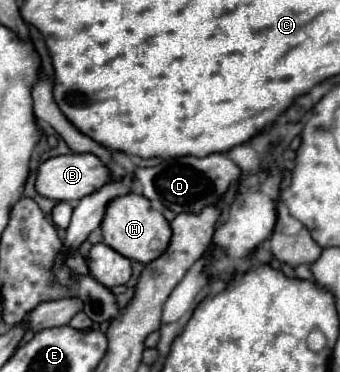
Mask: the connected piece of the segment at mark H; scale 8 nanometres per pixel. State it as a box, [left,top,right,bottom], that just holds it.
[100,193,172,265]

